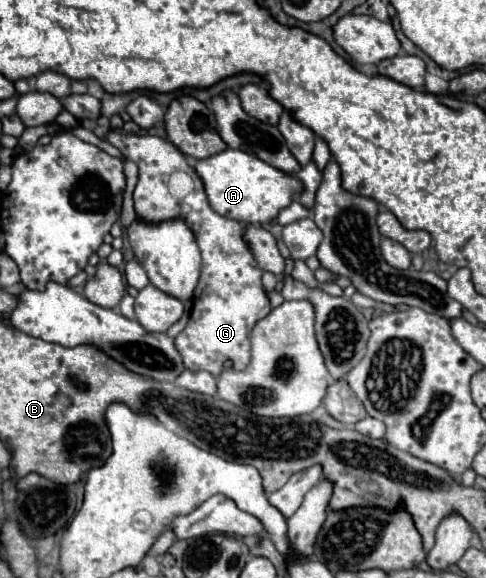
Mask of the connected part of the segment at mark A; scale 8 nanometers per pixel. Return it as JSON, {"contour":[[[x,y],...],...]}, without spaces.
{"contour":[[[226,148],[220,154],[214,154],[210,158],[196,162],[196,172],[204,182],[206,196],[210,200],[210,206],[220,216],[232,218],[242,224],[268,224],[272,222],[278,212],[304,190],[302,182],[288,172],[276,170],[274,166],[268,166],[264,160],[256,158],[254,154]]]}

